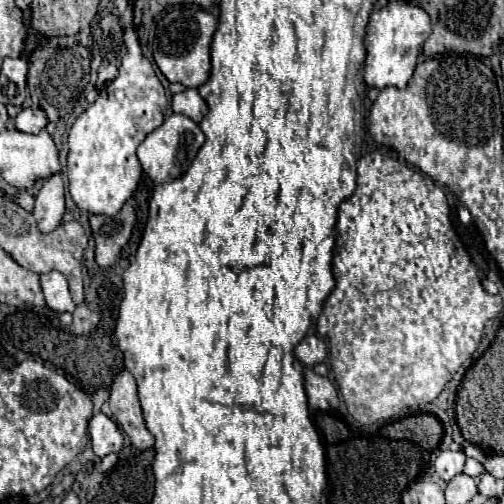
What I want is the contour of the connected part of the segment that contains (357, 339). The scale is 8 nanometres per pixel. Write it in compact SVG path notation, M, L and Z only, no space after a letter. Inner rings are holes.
M370 152L358 160L358 178L356 178L356 192L350 200L342 202L338 208L338 222L336 222L336 246L334 246L334 258L332 258L332 272L336 278L336 286L330 292L330 296L324 302L324 308L316 320L316 330L322 340L328 342L330 348L330 366L334 380L340 388L342 400L348 408L348 414L358 420L360 424L374 424L380 420L394 420L404 408L414 408L426 402L432 402L440 396L440 392L446 388L446 384L452 380L454 372L474 354L482 340L484 326L490 318L494 318L502 310L502 298L488 294L478 278L478 268L472 262L464 245L452 224L450 224L450 208L446 202L446 194L440 186L436 186L426 174L414 172L408 166L400 164L394 158L382 156L380 152Z

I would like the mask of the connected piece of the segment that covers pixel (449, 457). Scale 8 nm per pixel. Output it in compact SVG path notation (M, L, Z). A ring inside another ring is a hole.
M442 450L438 452L438 456L432 460L432 466L436 470L436 474L442 478L442 480L452 480L456 474L462 472L462 466L466 462L466 454L460 450L460 452L452 452L452 450Z

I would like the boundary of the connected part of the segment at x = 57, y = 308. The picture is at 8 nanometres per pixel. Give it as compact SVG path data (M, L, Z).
M46 272L40 276L44 300L54 312L74 312L74 302L70 298L68 282L60 272Z

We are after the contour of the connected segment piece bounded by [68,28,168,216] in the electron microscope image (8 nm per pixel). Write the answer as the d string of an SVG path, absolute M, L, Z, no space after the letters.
M134 28L124 30L124 44L126 54L118 68L118 76L108 84L102 98L98 98L84 114L76 118L68 134L68 190L74 204L88 214L116 216L122 210L124 202L134 194L142 176L142 164L136 158L136 148L150 134L150 130L156 130L162 124L162 118L168 108L164 86L156 78L148 58L144 58Z

